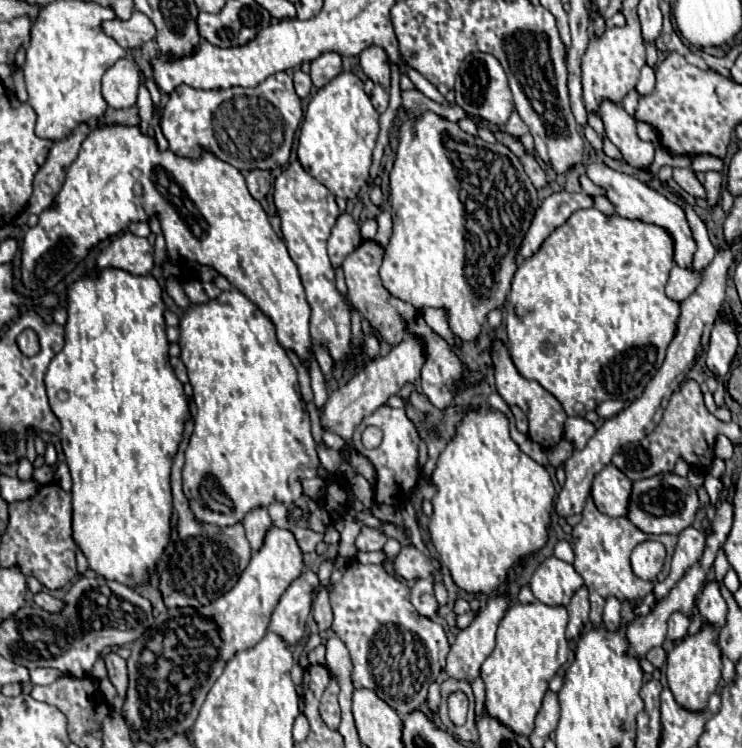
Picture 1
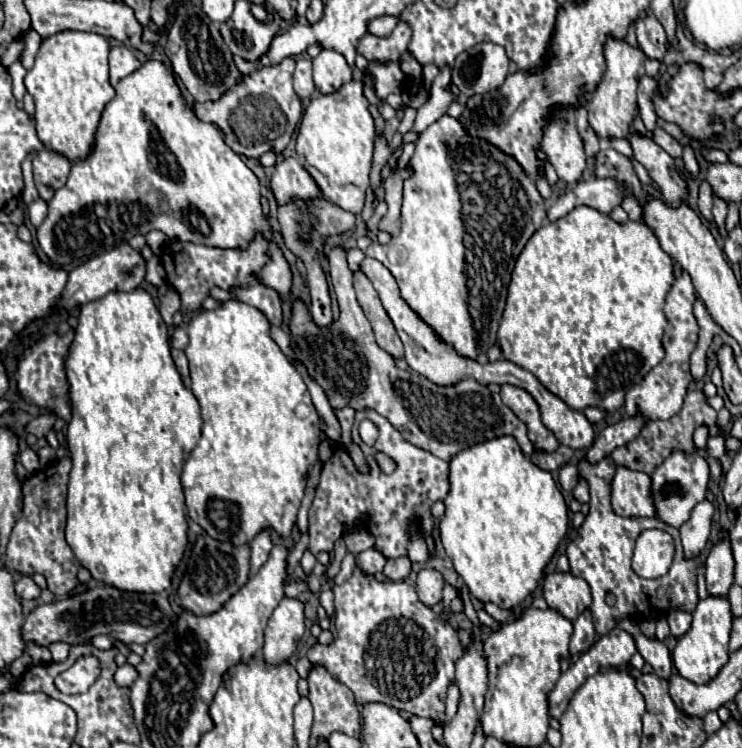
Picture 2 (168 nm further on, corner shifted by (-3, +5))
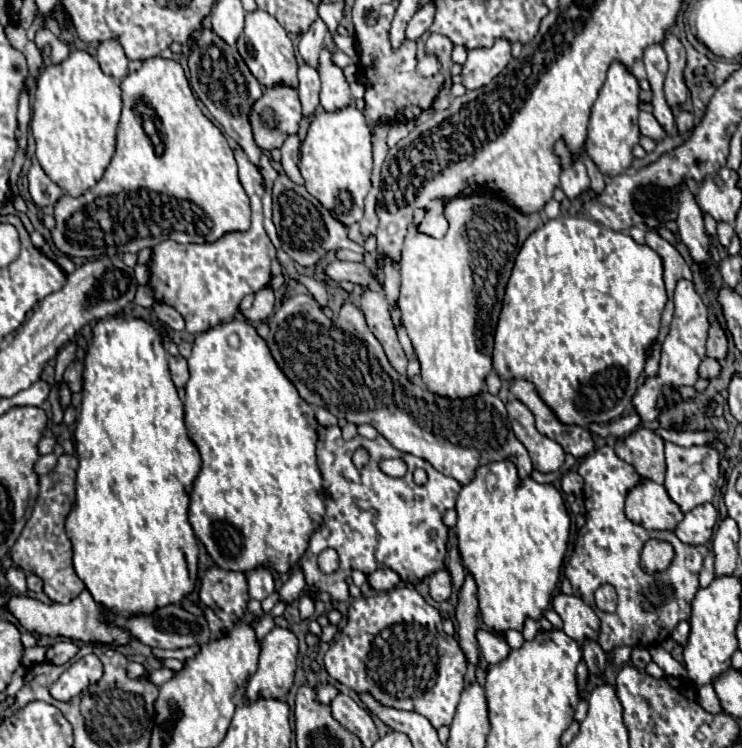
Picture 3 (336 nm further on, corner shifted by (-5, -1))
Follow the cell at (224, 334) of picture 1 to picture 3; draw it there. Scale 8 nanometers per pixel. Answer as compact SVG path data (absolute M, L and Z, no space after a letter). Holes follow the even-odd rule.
M231 319L225 323L219 323L217 327L211 327L203 333L199 333L195 337L193 343L193 353L189 357L189 381L185 385L185 421L189 427L189 435L195 441L203 465L199 475L193 481L193 489L191 489L191 501L189 501L189 521L191 527L195 531L195 535L203 541L207 553L211 555L211 559L227 569L227 571L249 571L261 565L267 565L279 573L287 573L293 565L299 563L301 555L307 549L309 537L311 533L321 525L323 515L325 515L325 493L323 493L323 479L319 475L317 469L317 455L315 455L315 445L317 445L317 419L315 413L311 409L311 405L299 395L299 391L295 389L295 385L283 375L283 371L279 369L279 365L275 363L267 341L257 333L257 329L249 323L249 321L241 321L241 319ZM231 335L237 335L239 345L233 347L229 343Z

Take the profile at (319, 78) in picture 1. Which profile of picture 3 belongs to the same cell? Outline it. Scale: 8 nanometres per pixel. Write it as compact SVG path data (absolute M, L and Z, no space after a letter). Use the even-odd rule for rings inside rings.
M323 49L319 55L321 77L321 105L325 111L337 111L351 103L351 89L343 69L331 61L331 51Z

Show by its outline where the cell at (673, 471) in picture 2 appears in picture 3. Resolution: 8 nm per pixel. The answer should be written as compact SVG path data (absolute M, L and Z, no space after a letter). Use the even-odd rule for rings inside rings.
M665 443L665 459L667 459L667 473L665 473L665 489L671 501L679 505L683 513L713 501L715 497L715 483L719 477L719 455L713 447L707 445L693 445L693 447L679 447L675 443Z

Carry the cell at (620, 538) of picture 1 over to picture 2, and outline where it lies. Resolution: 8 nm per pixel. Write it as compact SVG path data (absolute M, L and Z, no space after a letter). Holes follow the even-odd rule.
M611 457L601 459L599 463L589 463L587 459L579 461L579 473L583 479L589 483L589 515L585 517L583 525L577 531L577 539L569 543L567 547L567 559L571 565L571 573L575 577L581 577L589 583L591 595L593 595L593 623L599 635L609 633L611 629L617 627L621 619L659 619L667 615L673 609L689 609L689 613L695 609L699 597L697 597L697 559L689 561L683 555L681 549L681 539L679 539L679 529L665 525L661 519L637 519L637 517L619 517L611 509L611 481L617 465L613 463ZM645 529L661 529L667 531L669 535L675 537L675 559L673 567L665 577L657 579L641 579L633 569L631 569L631 555L633 555L633 541L637 535ZM607 591L613 591L617 597L617 603L609 607L605 603Z

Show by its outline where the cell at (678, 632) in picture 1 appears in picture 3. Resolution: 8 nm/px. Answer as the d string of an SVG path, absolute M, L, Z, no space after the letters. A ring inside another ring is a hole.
M681 621L681 623L675 627L675 631L671 633L671 639L673 639L675 643L683 645L683 643L687 643L687 635L689 635L689 623L687 623L687 621Z

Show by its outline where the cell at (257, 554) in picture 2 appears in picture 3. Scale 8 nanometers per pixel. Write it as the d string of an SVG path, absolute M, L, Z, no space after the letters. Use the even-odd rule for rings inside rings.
M257 567L257 569L251 569L247 573L247 583L249 583L249 595L257 601L263 601L265 597L269 597L275 589L275 583L273 583L273 575L271 575L271 569L269 567Z

